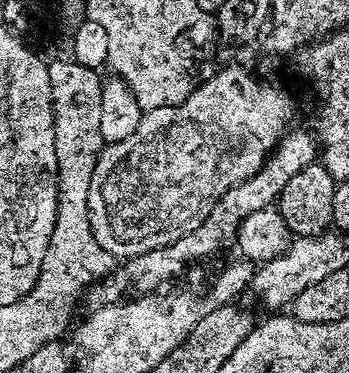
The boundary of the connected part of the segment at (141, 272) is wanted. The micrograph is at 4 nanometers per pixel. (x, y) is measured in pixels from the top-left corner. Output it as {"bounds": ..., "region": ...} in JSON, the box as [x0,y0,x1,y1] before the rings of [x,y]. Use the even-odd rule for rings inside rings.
{"bounds":[86,131,318,305],"region":[[[296,131],[293,135],[285,134],[256,174],[249,175],[246,181],[226,192],[214,205],[214,209],[210,209],[210,217],[206,217],[206,221],[202,221],[198,229],[170,245],[145,249],[132,259],[123,260],[112,274],[101,279],[87,292],[86,299],[89,299],[92,305],[103,305],[115,303],[118,297],[128,297],[133,293],[159,292],[163,288],[160,286],[178,278],[183,273],[184,267],[198,262],[199,259],[208,259],[215,251],[222,250],[228,242],[231,244],[237,238],[244,218],[250,213],[271,208],[279,200],[282,189],[286,189],[290,177],[306,169],[308,164],[317,162],[318,143],[311,134],[309,135],[304,131]]]}

